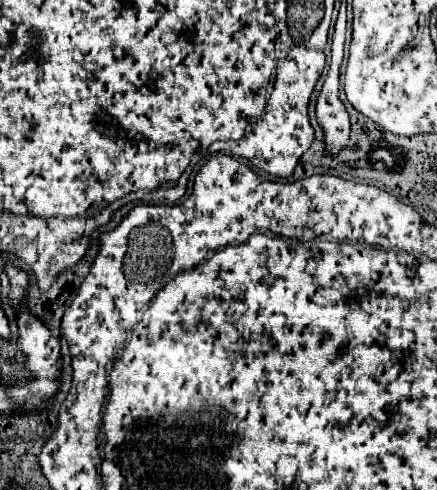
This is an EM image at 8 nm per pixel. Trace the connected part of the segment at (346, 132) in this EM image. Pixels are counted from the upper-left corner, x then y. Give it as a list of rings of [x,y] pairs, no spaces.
[[[334,25],[332,61],[316,103],[316,119],[324,131],[324,147],[328,155],[338,155],[348,145],[350,137],[350,117],[346,107],[338,99],[338,75],[344,49],[344,31],[346,25]]]

